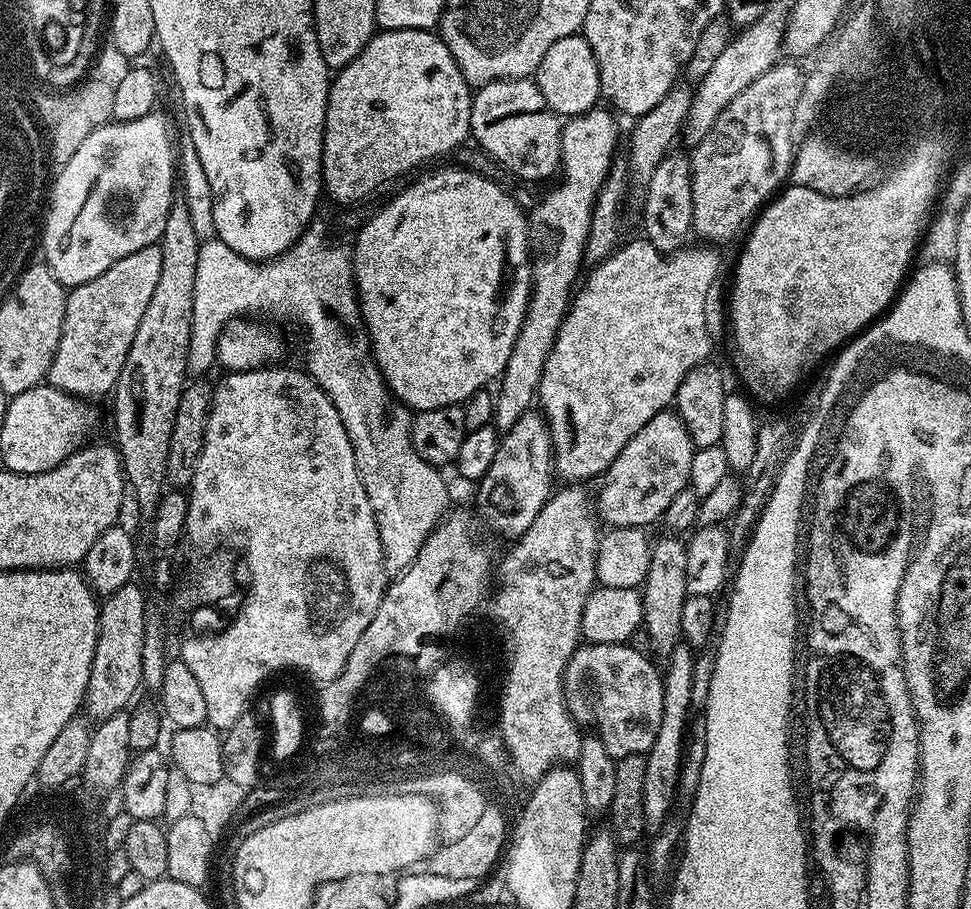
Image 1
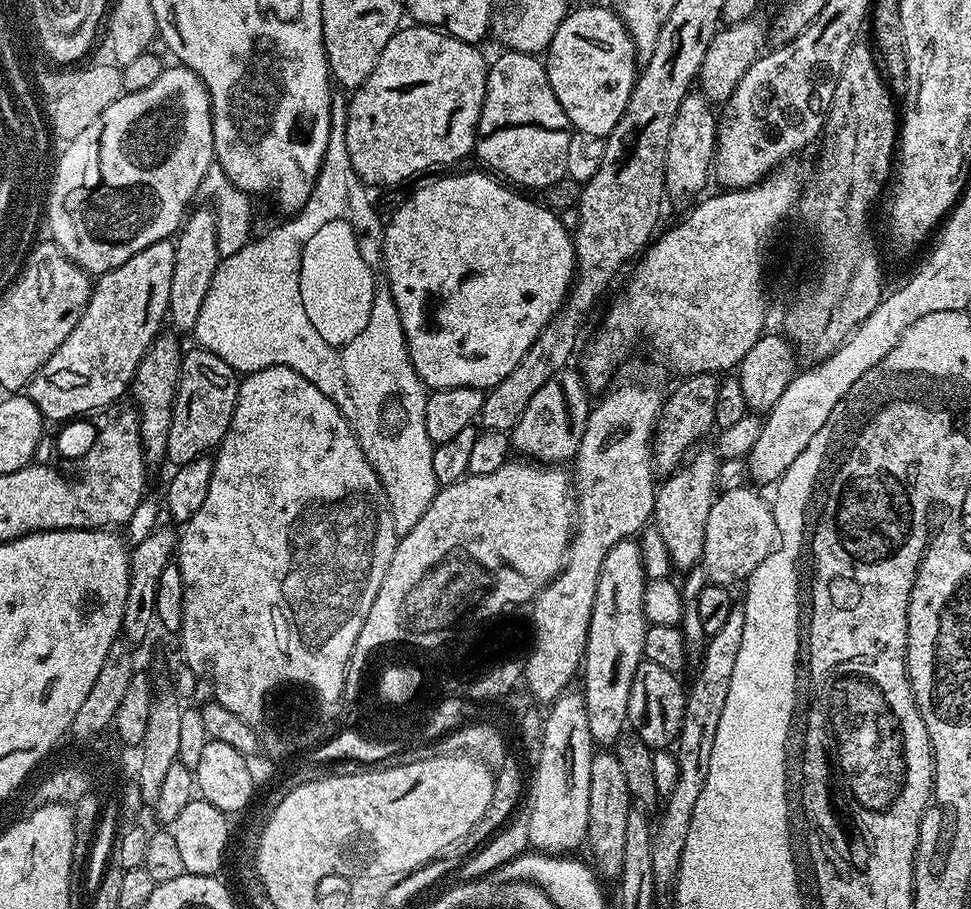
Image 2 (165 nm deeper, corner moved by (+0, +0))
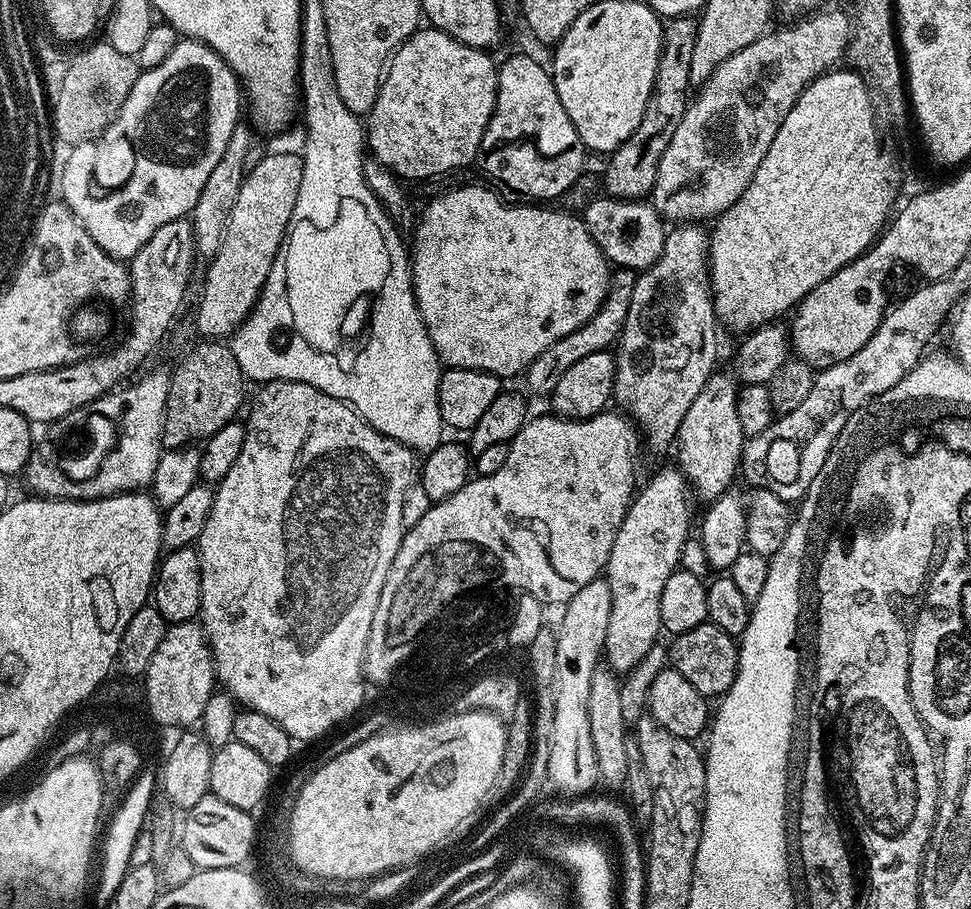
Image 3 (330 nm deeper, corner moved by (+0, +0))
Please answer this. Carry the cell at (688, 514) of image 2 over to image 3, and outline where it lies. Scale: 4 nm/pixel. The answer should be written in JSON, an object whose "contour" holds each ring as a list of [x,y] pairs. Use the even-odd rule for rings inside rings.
{"contour":[[[715,371],[699,391],[674,441],[675,463],[678,465],[693,493],[704,502],[716,500],[733,487],[732,479],[738,476],[740,455],[744,452],[746,437],[742,422],[738,422],[739,387],[731,373]]]}

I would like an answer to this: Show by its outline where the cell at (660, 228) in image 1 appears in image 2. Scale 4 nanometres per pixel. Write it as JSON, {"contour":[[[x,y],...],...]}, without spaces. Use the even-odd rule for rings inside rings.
{"contour":[[[690,94],[686,98],[682,98],[682,106],[678,106],[678,114],[674,118],[674,126],[670,126],[670,142],[666,142],[666,162],[664,163],[664,191],[666,193],[667,199],[671,200],[688,200],[691,198],[695,192],[703,193],[705,191],[704,183],[710,180],[710,173],[714,168],[714,153],[716,150],[716,134],[718,131],[718,116],[714,113],[713,105],[707,100],[702,94]]]}

